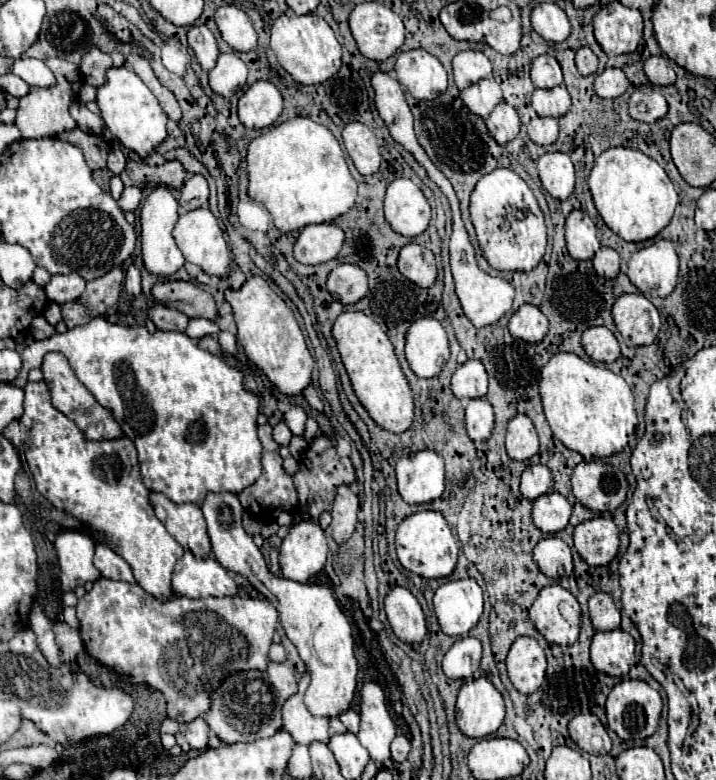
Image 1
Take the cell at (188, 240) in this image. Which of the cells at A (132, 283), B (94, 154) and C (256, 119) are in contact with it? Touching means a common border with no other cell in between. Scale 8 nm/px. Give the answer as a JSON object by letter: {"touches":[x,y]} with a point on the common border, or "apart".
{"A":"apart","B":"apart","C":"apart"}

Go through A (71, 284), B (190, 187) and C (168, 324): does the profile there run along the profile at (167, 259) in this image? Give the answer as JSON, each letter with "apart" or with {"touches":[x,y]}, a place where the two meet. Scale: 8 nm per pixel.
{"A":"apart","B":{"touches":[177,201]},"C":"apart"}

